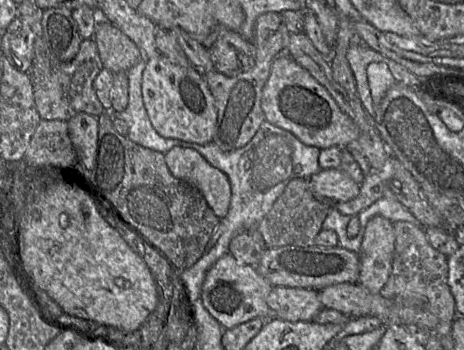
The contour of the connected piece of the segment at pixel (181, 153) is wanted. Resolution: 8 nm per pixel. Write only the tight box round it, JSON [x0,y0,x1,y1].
[164,146,231,219]

